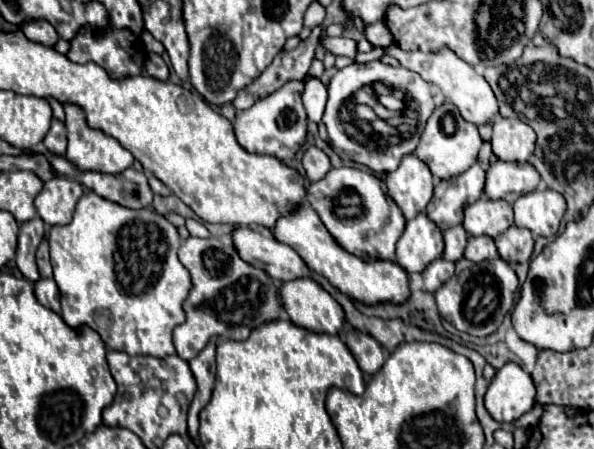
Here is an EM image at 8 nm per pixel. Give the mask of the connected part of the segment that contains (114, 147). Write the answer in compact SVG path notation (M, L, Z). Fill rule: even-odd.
M62 104L64 114L66 114L66 132L68 132L68 150L66 158L74 162L80 170L96 170L96 172L108 172L108 174L120 174L126 168L132 166L134 156L126 148L120 146L120 142L98 128L88 126L84 110L78 104Z

